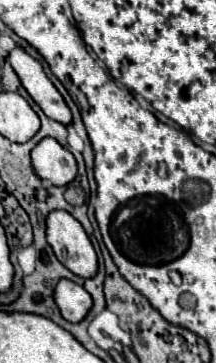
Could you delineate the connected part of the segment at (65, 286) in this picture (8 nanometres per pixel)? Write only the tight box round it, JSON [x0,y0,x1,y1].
[53,279,91,323]

